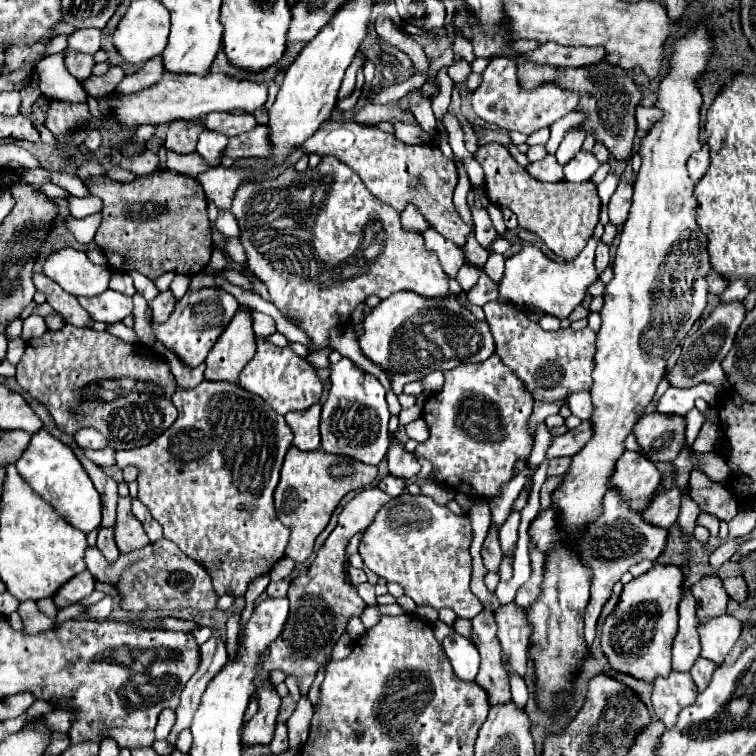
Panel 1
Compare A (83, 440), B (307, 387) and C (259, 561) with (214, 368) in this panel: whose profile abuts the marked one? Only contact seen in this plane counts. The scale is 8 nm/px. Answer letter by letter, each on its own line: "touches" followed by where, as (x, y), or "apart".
A: apart
B: touches (250, 359)
C: touches (221, 381)

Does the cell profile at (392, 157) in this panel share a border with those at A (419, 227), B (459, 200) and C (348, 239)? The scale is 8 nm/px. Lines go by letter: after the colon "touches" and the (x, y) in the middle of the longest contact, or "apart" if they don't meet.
A: touches (417, 211)
B: touches (453, 201)
C: touches (362, 181)

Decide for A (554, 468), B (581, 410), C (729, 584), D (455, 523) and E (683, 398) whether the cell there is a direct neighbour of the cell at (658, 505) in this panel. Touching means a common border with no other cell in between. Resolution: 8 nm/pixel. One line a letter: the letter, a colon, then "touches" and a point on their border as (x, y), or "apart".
A: apart
B: apart
C: apart
D: apart
E: apart

